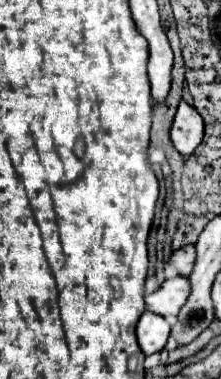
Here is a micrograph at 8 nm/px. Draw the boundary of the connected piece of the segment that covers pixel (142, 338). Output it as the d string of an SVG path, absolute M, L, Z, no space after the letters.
M145 310L137 324L137 340L145 354L153 354L165 348L167 338L171 334L171 324L165 316L153 314L151 310Z

